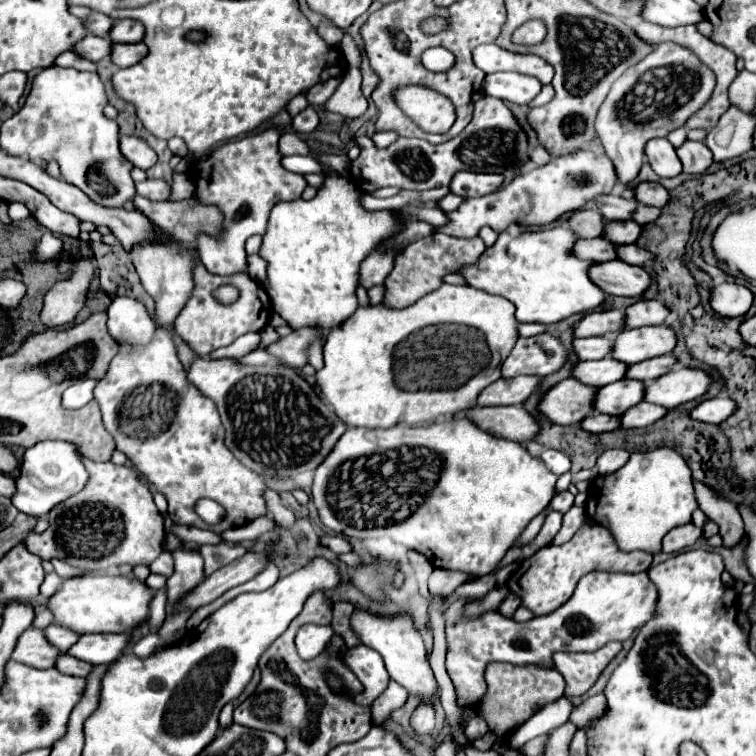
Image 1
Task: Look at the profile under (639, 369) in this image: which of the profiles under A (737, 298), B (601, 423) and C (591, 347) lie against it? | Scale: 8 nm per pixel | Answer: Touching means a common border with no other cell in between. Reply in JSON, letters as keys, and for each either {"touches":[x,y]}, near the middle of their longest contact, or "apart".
{"A":"apart","B":"apart","C":"apart"}

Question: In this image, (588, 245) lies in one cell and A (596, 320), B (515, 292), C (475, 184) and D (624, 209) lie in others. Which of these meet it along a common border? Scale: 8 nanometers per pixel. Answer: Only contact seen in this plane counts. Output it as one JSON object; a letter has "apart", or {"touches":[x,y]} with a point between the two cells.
{"A":"apart","B":{"touches":[575,255]},"C":"apart","D":"apart"}

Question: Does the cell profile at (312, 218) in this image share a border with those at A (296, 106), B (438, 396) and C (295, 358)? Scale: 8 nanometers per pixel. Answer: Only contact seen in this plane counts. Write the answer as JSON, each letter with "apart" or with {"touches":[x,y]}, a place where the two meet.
{"A":"apart","B":{"touches":[344,320]},"C":{"touches":[306,326]}}

